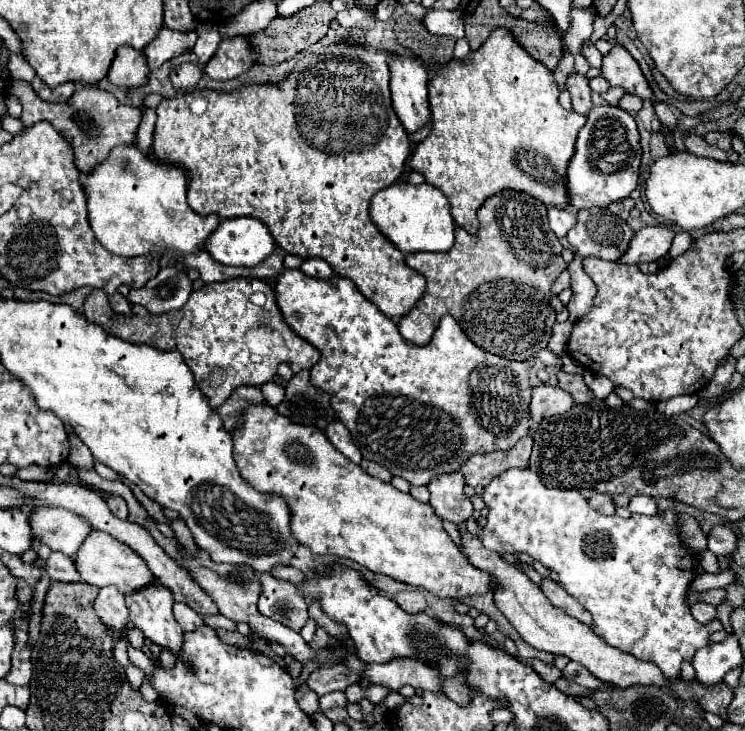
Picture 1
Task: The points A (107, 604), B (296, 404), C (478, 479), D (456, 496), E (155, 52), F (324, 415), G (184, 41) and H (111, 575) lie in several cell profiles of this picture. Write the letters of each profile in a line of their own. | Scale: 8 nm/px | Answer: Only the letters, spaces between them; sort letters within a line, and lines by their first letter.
A
B F
C
D
E G
H

